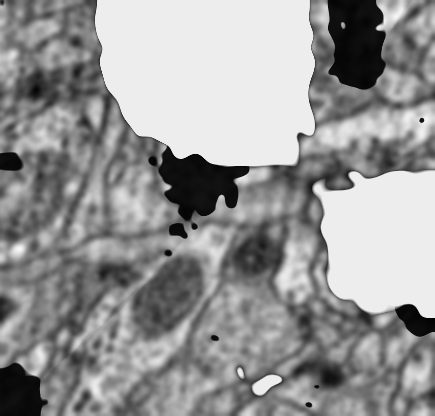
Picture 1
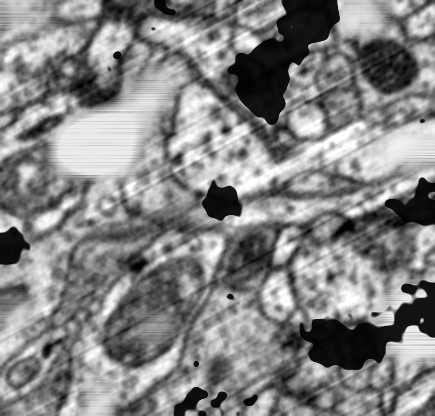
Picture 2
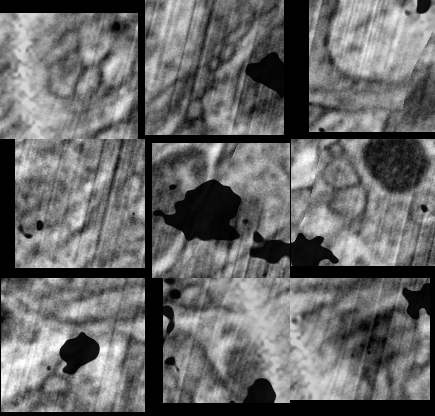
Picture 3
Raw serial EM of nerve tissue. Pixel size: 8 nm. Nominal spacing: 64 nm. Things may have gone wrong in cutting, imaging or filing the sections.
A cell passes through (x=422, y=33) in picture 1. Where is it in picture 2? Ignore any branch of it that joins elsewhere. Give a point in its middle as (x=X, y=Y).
(x=423, y=23)

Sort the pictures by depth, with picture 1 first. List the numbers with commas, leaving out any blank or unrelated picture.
1, 2, 3

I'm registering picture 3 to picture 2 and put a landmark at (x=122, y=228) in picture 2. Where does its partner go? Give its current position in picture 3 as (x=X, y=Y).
(x=131, y=248)

